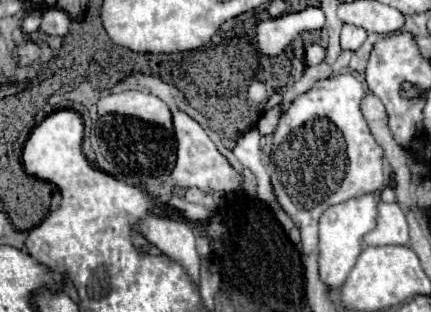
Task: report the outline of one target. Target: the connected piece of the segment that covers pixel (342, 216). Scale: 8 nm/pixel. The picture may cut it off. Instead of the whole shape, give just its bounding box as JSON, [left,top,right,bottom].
[318,192,380,290]

